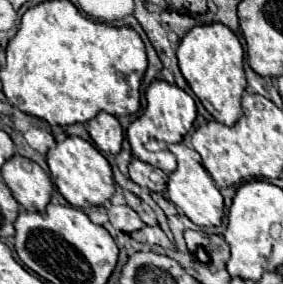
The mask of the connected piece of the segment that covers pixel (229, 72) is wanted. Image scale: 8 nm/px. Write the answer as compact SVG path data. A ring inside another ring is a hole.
M203 24L191 28L177 48L179 68L193 94L201 100L207 112L221 124L233 126L241 116L241 94L247 86L243 72L243 46L239 38L223 24Z

